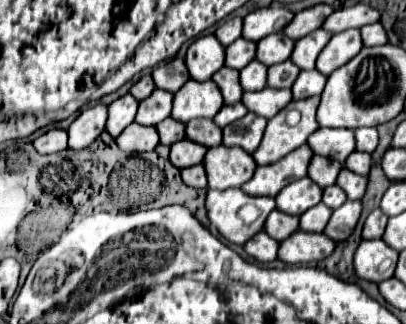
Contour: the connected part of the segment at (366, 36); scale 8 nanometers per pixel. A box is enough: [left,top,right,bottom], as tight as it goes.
[360,22,386,46]

